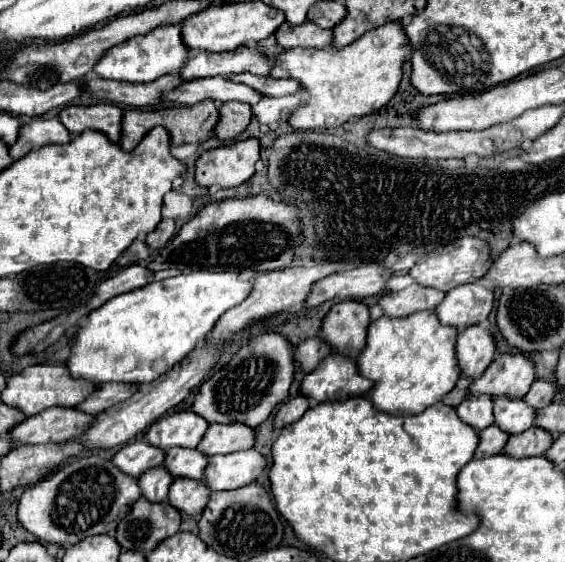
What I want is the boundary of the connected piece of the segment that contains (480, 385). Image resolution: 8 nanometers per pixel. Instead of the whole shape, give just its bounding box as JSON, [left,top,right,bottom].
[469,353,535,397]

